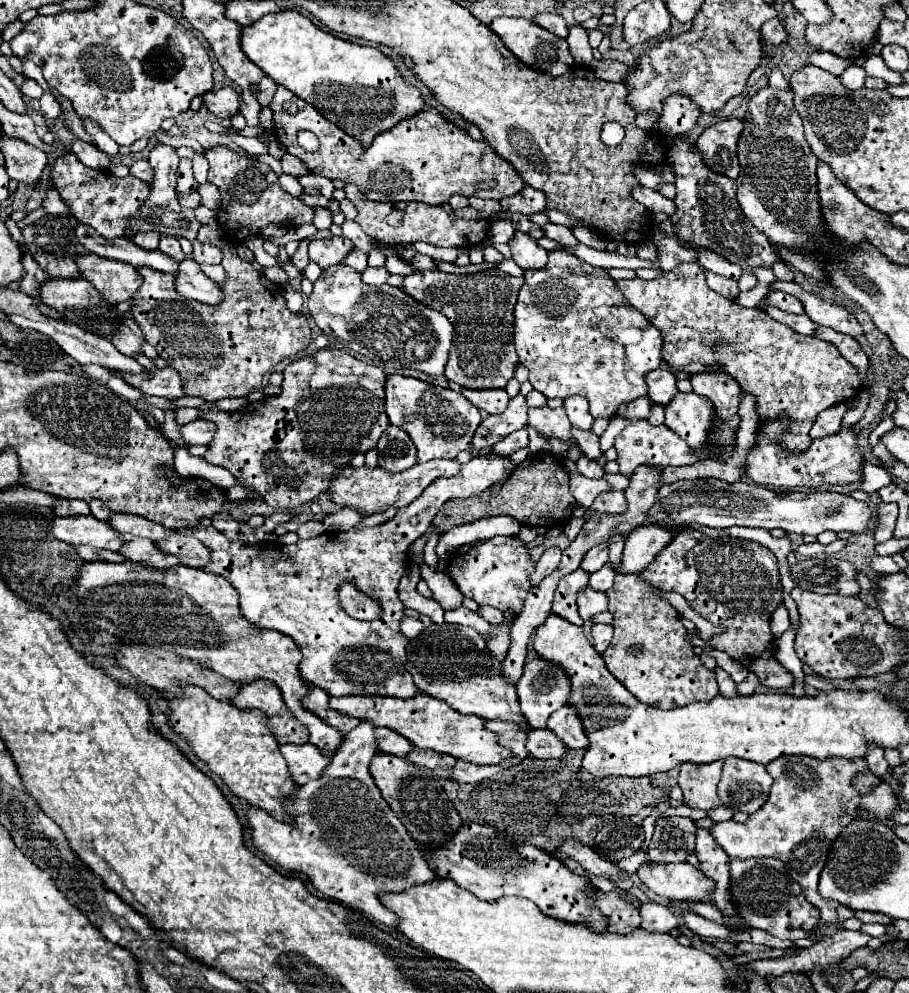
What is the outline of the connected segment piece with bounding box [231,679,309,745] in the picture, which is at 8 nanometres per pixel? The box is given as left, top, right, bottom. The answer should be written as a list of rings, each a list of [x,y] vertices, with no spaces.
[[[259,679],[247,685],[239,685],[239,693],[231,699],[231,703],[239,709],[261,709],[269,720],[270,731],[280,745],[309,742],[308,729],[283,705],[275,683]]]

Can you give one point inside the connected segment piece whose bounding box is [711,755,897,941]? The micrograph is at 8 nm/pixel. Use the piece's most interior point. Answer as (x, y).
(811, 801)

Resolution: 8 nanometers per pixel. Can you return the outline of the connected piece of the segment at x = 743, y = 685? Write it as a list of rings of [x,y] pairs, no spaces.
[[[749,673],[745,681],[737,683],[737,693],[739,695],[753,695],[757,687],[759,687],[759,679],[755,677],[755,673]]]

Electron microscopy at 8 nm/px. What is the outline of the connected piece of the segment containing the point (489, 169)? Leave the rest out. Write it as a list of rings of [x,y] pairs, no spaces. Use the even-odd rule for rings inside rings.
[[[283,85],[277,87],[269,109],[273,111],[275,135],[287,153],[301,159],[315,175],[357,185],[359,191],[371,201],[421,201],[427,205],[443,205],[451,195],[501,201],[501,197],[511,197],[525,185],[511,163],[501,159],[489,143],[473,141],[451,121],[445,121],[433,107],[421,109],[415,113],[415,117],[407,117],[407,121],[399,121],[399,125],[387,129],[387,133],[379,133],[369,147],[359,145],[355,137],[343,133],[343,129],[327,121],[313,105],[299,99]],[[285,101],[297,103],[297,115],[289,115],[281,109]],[[301,129],[309,129],[319,137],[321,145],[317,151],[305,153],[299,147],[297,131]],[[487,179],[497,179],[497,185],[493,189],[479,189],[477,183]]]

